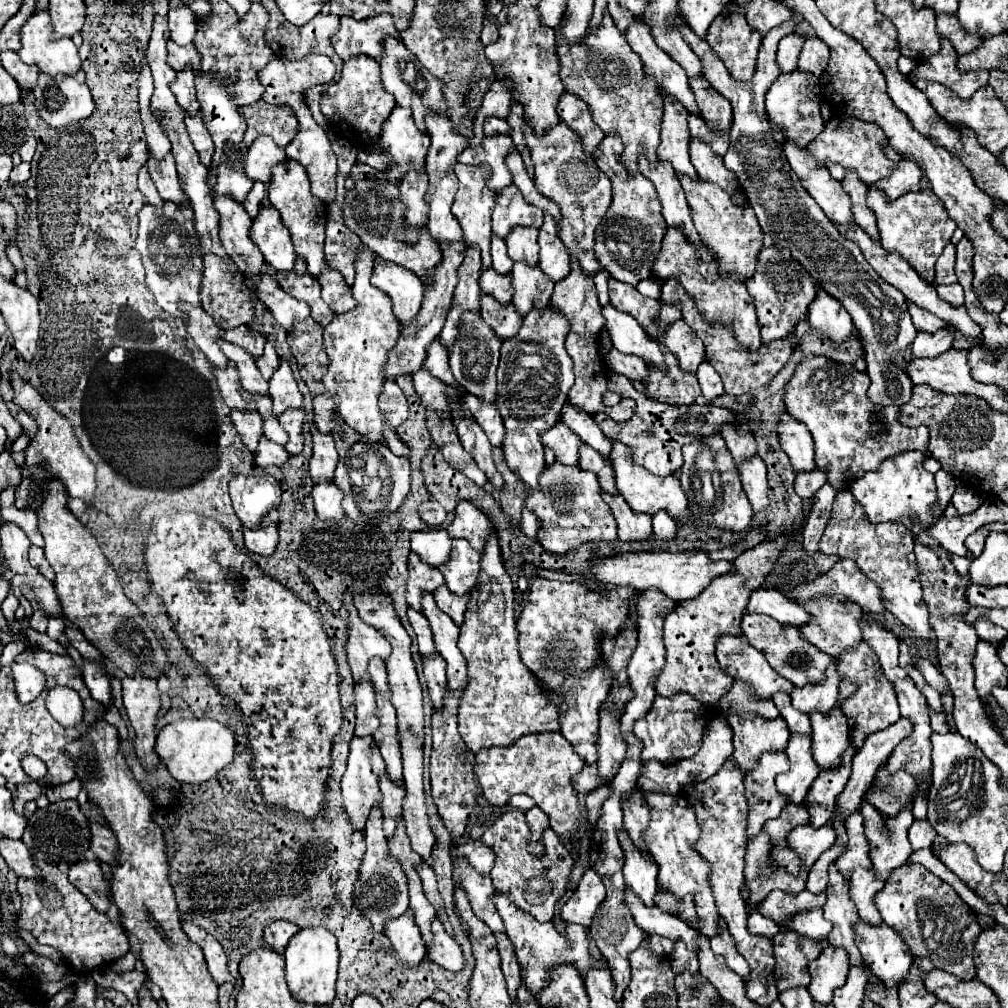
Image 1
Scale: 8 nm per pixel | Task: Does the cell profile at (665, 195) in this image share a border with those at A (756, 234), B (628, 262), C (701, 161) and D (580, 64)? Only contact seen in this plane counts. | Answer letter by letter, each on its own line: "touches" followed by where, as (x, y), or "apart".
A: touches (690, 211)
B: touches (657, 196)
C: apart
D: touches (649, 160)

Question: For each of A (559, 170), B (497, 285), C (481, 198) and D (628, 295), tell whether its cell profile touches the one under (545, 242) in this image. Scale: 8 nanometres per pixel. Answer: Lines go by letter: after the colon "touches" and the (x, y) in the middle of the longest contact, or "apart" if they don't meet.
A: touches (563, 242)
B: apart
C: apart
D: apart

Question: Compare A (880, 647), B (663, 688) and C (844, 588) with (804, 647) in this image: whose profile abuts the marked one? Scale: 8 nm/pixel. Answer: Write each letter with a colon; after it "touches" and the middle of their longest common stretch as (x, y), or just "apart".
A: apart
B: touches (741, 622)
C: apart

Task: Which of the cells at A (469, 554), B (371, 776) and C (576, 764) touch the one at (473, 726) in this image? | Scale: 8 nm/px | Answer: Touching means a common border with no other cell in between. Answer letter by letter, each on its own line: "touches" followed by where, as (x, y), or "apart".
A: touches (479, 573)
B: apart
C: touches (517, 740)

